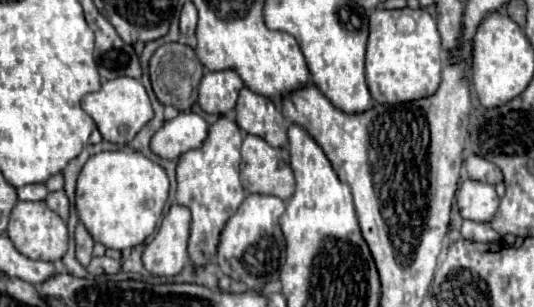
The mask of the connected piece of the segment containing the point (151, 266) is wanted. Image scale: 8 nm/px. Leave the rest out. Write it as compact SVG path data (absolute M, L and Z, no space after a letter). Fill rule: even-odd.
M172 204L164 216L156 236L146 244L142 262L156 276L176 276L188 262L190 210L182 204Z

